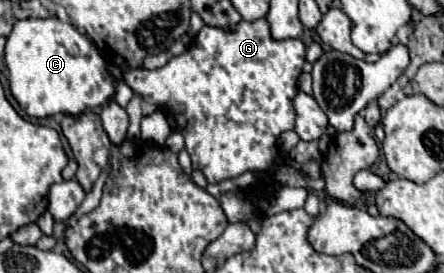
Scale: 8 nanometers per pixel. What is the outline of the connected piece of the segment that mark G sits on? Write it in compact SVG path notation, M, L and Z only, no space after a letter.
M258 19L258 21L240 21L234 29L220 29L220 27L210 27L210 25L204 25L200 31L198 31L198 43L192 45L190 49L186 49L182 55L176 55L172 57L164 67L160 69L154 69L154 71L146 71L146 69L132 69L132 67L126 67L122 69L122 79L124 83L138 95L142 95L142 99L154 107L158 107L160 111L168 113L172 119L174 119L174 127L184 135L186 139L186 151L190 153L192 157L192 167L194 169L200 169L208 183L220 183L224 179L234 179L246 171L252 171L252 173L272 173L276 171L276 167L282 161L282 155L280 155L280 147L278 147L278 137L288 131L288 129L294 129L294 119L296 119L296 111L292 109L292 97L296 97L298 93L298 87L296 87L296 81L302 73L302 65L304 65L304 43L300 39L284 39L284 41L274 41L270 37L270 29L268 29L268 23L266 19Z

